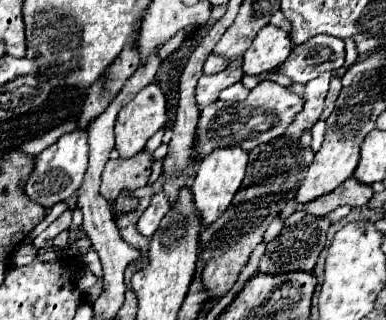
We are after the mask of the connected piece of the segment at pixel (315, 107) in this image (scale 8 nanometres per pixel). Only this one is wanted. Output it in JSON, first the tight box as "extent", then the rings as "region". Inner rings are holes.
{"extent":[287,72,331,136],"region":[[[323,72],[321,76],[313,78],[311,82],[305,84],[305,108],[303,112],[299,112],[299,116],[295,118],[295,124],[291,124],[291,128],[287,128],[287,136],[301,136],[305,130],[311,130],[313,124],[319,120],[321,112],[323,112],[323,100],[327,96],[329,90],[329,80],[331,80],[331,72]]]}

